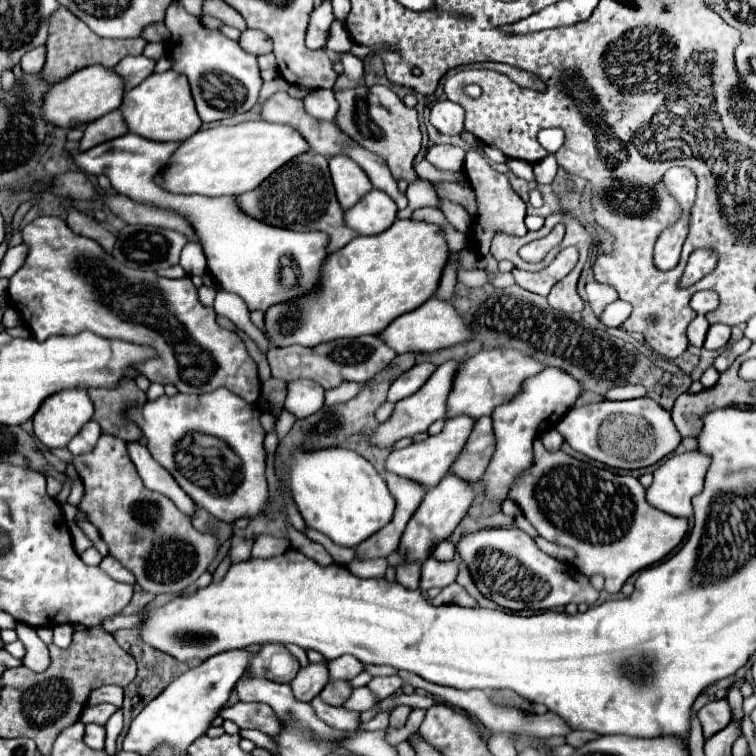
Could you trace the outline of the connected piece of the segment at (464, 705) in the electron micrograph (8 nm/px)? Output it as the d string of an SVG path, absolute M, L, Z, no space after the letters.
M399 671L397 675L403 679L405 685L421 687L421 689L425 689L427 693L431 693L437 701L467 711L467 713L473 715L483 727L487 727L491 733L509 731L509 733L525 733L525 735L535 735L535 737L549 737L549 735L561 735L561 737L565 737L565 735L571 731L571 729L567 729L567 725L563 723L563 719L561 719L559 715L551 713L551 711L545 713L545 715L533 715L533 713L523 713L521 709L505 709L505 707L501 707L501 705L491 703L491 699L487 697L487 693L485 693L485 691L479 691L479 689L461 691L461 689L455 689L455 687L441 687L441 685L429 683L429 681L421 679L419 675L409 673L409 671Z

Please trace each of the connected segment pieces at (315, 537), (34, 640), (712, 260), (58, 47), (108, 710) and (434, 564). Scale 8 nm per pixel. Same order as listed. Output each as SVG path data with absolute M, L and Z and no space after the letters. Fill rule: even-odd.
M310 527L306 528L305 535L309 537L309 539L324 546L324 548L338 564L345 563L344 565L348 565L349 562L351 562L355 557L354 548L349 549L347 547L341 547L333 543L333 541L331 541L331 539L326 535L323 535L322 533L319 533Z
M17 623L15 631L17 631L17 635L23 641L25 651L27 651L25 657L23 657L23 665L29 667L29 669L33 669L33 671L47 669L47 665L49 665L49 651L47 651L47 645L39 639L35 627Z
M697 249L689 257L685 271L681 278L681 287L687 287L691 283L697 283L705 275L710 273L717 265L717 255L711 249Z
M61 5L49 19L49 37L45 41L47 61L41 71L41 79L45 83L57 83L57 81L69 77L71 73L75 73L83 67L89 67L89 65L103 65L105 69L113 69L123 57L141 55L145 45L147 45L147 41L143 37L123 39L123 41L99 39L79 17L75 17L67 7Z
M99 703L99 705L87 705L83 710L80 721L85 725L95 723L105 726L107 719L115 713L115 707L113 705L105 705L105 703Z
M429 557L427 563L423 563L421 571L421 589L427 591L431 587L447 587L451 585L459 575L459 565L457 561L439 561Z

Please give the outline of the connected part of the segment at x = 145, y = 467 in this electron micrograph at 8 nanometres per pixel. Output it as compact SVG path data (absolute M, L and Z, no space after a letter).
M133 441L133 443L127 443L127 449L129 449L129 457L135 463L145 487L169 497L175 503L175 507L183 511L187 517L195 517L195 511L199 509L195 501L179 487L179 483L171 477L171 473L167 473L167 469L163 469L155 459L149 457L147 447Z

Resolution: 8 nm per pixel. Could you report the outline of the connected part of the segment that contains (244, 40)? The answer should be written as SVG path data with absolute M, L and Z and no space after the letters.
M245 29L239 37L239 45L251 53L251 55L267 55L271 53L271 41L265 33L259 33L259 31L251 31L251 29Z

